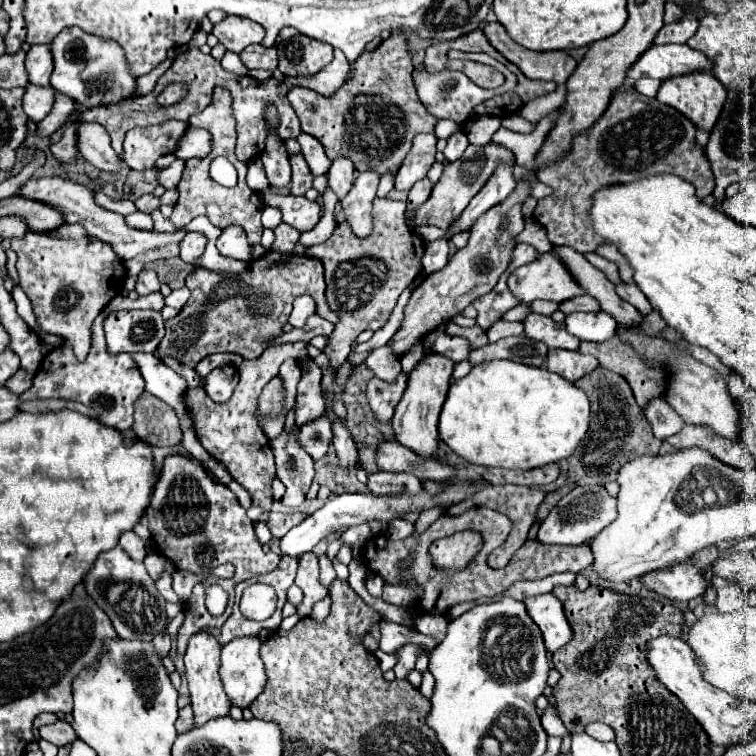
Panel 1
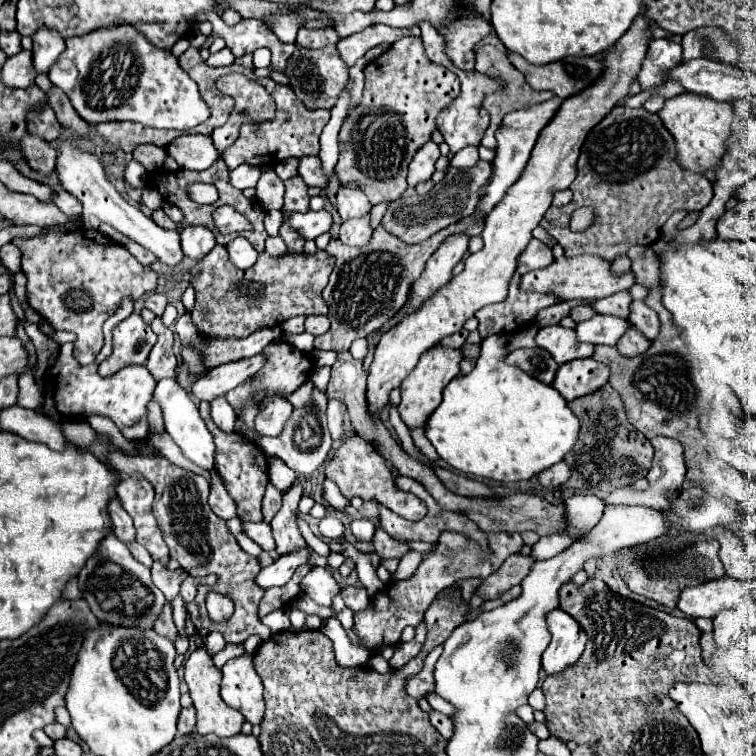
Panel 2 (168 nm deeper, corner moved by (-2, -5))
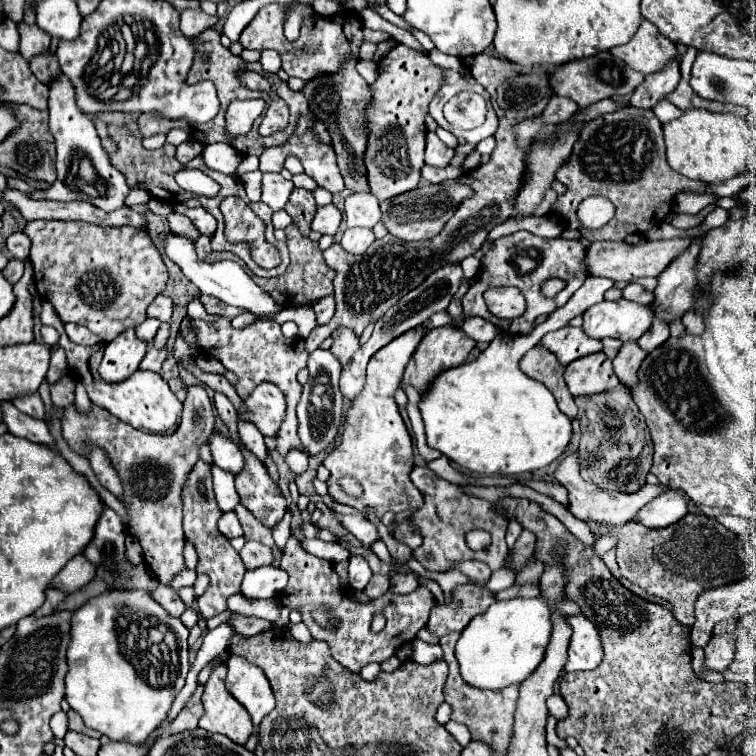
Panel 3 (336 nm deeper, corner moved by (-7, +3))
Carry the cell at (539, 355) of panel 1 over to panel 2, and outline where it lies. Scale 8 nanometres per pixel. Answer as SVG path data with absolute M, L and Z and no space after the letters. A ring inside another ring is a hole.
M520 348L510 352L510 356L506 358L506 362L510 366L520 368L522 372L538 378L544 384L552 384L558 364L554 362L554 358L542 350L542 348Z

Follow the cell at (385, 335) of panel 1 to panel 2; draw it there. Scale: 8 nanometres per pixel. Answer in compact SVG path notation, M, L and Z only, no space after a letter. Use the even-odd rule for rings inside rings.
M314 350L310 354L314 366L332 366L336 362L336 352L324 352L324 350Z

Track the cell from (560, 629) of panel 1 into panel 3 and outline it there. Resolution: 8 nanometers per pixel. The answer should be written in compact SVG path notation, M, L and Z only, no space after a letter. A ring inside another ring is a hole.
M575 614L575 616L567 616L567 624L573 628L573 636L567 650L569 658L563 670L575 672L575 670L597 668L603 652L601 652L599 632L593 626L593 622L589 622L583 614Z

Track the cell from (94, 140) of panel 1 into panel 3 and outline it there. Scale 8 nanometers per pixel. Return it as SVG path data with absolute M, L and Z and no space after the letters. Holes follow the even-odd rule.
M39 54L37 58L33 58L29 62L29 68L43 84L51 84L61 74L61 68L59 68L55 56L51 56L51 54Z

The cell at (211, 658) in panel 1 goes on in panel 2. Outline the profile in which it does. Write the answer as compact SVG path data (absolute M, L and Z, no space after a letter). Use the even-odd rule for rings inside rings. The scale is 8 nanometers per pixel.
M198 648L198 650L194 650L190 654L190 658L186 660L186 666L184 666L184 678L186 678L186 684L190 688L190 696L194 700L194 708L198 712L196 732L200 732L200 734L216 734L216 736L222 736L222 738L230 738L230 736L240 734L242 724L246 722L246 718L238 710L226 706L224 700L220 698L222 674L212 664L212 658L208 656L208 652L204 648Z

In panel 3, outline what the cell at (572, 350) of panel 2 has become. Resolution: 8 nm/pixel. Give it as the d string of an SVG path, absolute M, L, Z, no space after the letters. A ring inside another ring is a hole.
M563 326L555 332L549 332L541 338L541 346L551 350L559 362L565 366L581 356L593 354L601 350L601 342L595 338L589 338L581 328Z

